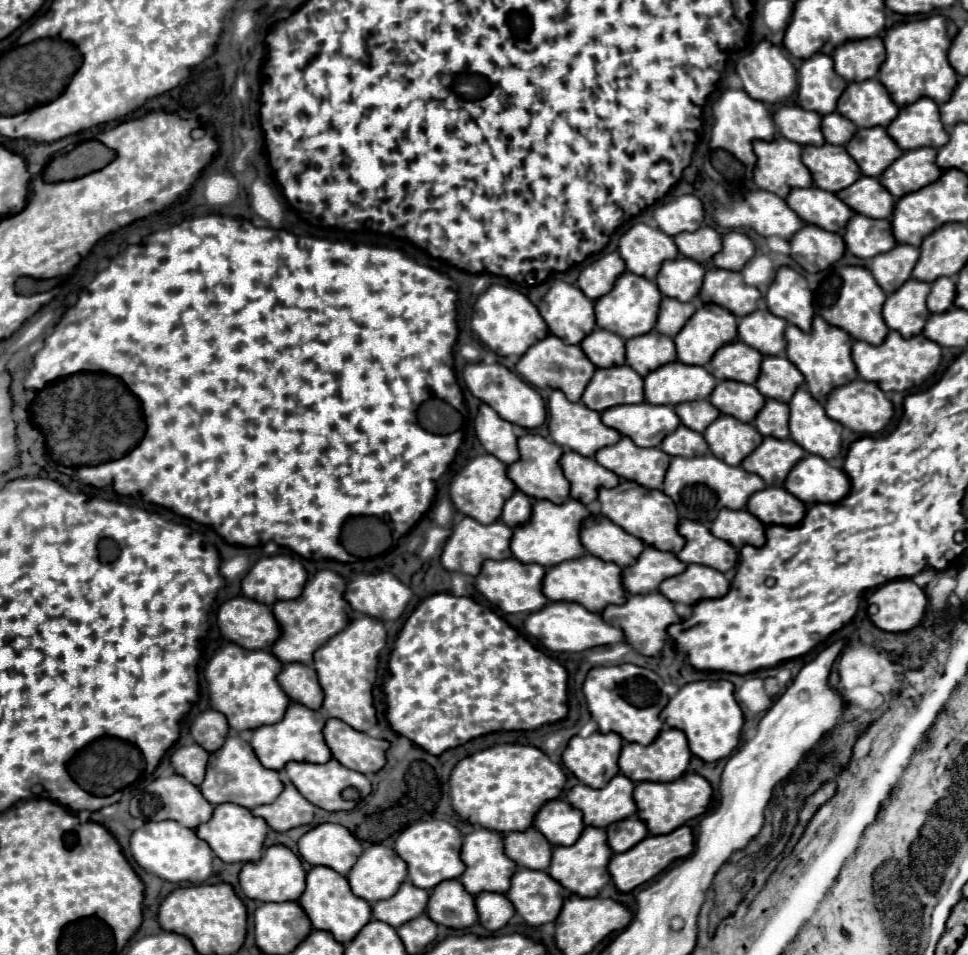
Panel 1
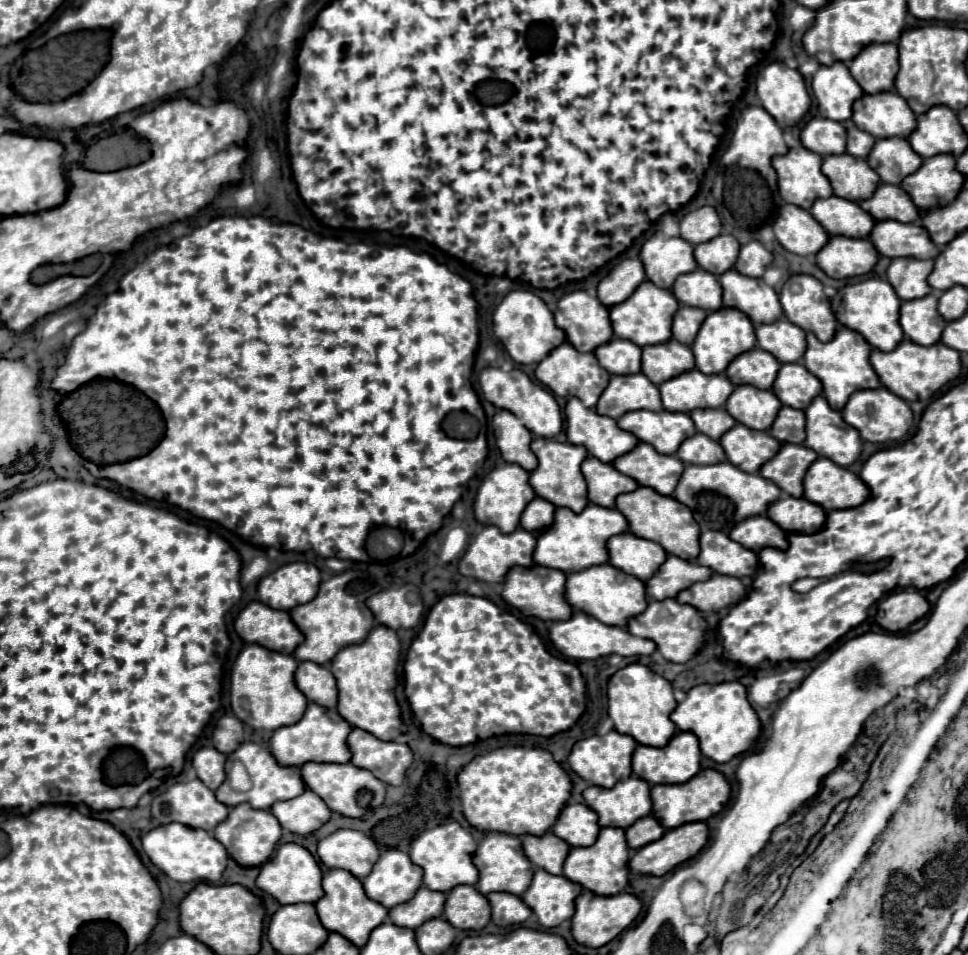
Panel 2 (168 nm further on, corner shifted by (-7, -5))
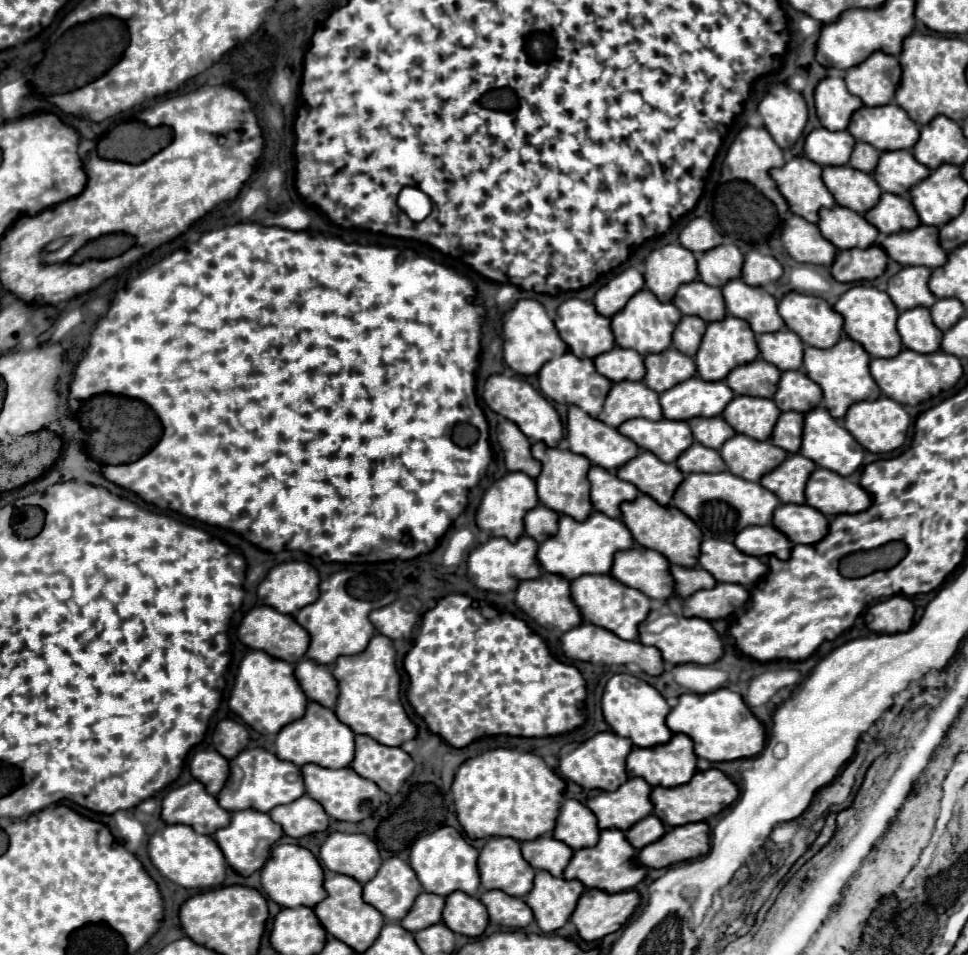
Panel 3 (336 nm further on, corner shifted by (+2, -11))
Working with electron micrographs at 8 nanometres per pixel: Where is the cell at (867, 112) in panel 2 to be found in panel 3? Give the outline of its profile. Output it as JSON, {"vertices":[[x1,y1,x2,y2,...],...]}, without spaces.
{"vertices":[[897,103,881,107,861,107,853,113,847,131,855,141,873,145,879,153,911,149,919,139,919,127]]}

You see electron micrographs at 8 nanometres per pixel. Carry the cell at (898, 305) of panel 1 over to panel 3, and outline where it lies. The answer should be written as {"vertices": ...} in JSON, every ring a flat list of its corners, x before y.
{"vertices":[[925,307,907,309,899,315,897,331,903,345,917,353,935,353,941,347,941,331,931,321,931,313]]}

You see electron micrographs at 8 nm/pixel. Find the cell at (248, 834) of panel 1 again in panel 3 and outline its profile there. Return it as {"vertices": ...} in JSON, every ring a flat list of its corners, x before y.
{"vertices":[[245,809,245,811,235,811,231,815,231,823,215,833,215,841,219,843,227,863,243,877,249,877,251,873,259,871,265,865,265,859,269,859,273,843,283,835,283,829,279,823,275,823,267,813,255,811,255,809]]}

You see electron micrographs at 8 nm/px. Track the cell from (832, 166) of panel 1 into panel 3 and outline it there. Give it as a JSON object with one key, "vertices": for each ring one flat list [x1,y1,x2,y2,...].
{"vertices":[[851,165,825,167,823,181,835,197,837,205,847,207,855,213,863,215,879,203,881,187,877,185,877,181,869,173,857,171]]}

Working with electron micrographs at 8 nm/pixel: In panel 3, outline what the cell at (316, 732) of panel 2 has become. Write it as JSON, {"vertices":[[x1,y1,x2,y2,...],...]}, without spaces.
{"vertices":[[315,701,307,705,307,713,285,725,277,739,275,739,275,753,283,761,291,761,295,765,305,765,305,763,317,763,321,767,337,769,337,767,349,767,353,757,355,757,355,733,337,719,333,709,327,709]]}

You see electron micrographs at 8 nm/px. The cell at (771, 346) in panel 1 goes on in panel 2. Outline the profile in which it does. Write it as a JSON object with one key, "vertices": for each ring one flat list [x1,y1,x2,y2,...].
{"vertices":[[786,317,776,319,774,323,756,325,758,347,772,353,780,363,796,363,806,351,804,331,790,323]]}

